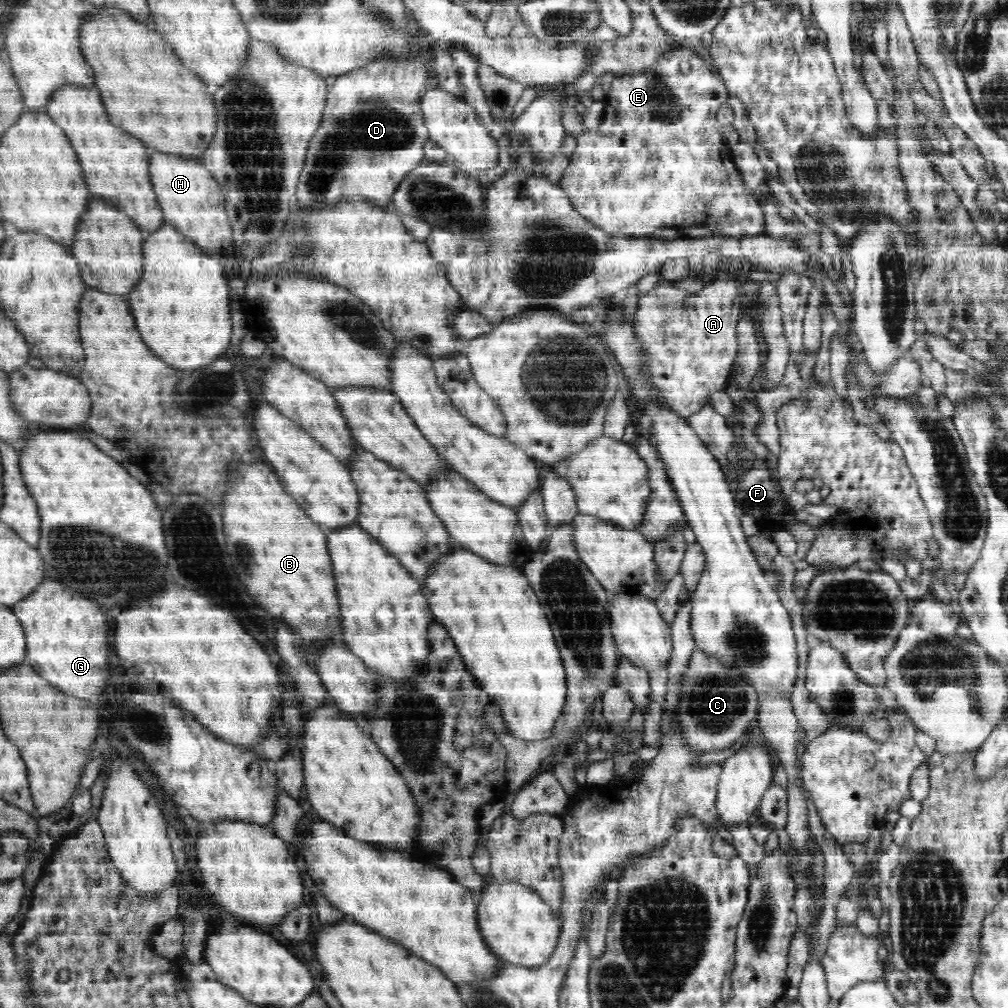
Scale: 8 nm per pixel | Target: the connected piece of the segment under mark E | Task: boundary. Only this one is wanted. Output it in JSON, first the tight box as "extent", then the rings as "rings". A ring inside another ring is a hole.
{"extent":[560,47,765,239],"rings":[[[686,47],[666,51],[643,73],[615,76],[615,79],[611,82],[610,92],[604,100],[603,121],[599,129],[597,131],[586,130],[577,138],[575,151],[570,156],[570,165],[564,170],[564,176],[560,180],[560,187],[568,195],[567,198],[572,207],[608,235],[612,234],[614,237],[627,237],[628,239],[648,237],[648,234],[652,234],[652,232],[663,227],[681,229],[684,226],[707,228],[716,235],[727,234],[728,237],[736,239],[763,234],[765,231],[765,215],[758,202],[757,193],[748,191],[744,187],[742,175],[738,173],[738,169],[734,165],[733,154],[730,154],[730,149],[728,149],[730,146],[726,146],[723,141],[724,126],[717,119],[718,110],[722,108],[724,102],[728,102],[730,96],[725,82],[716,75],[712,66],[692,49]]]}

